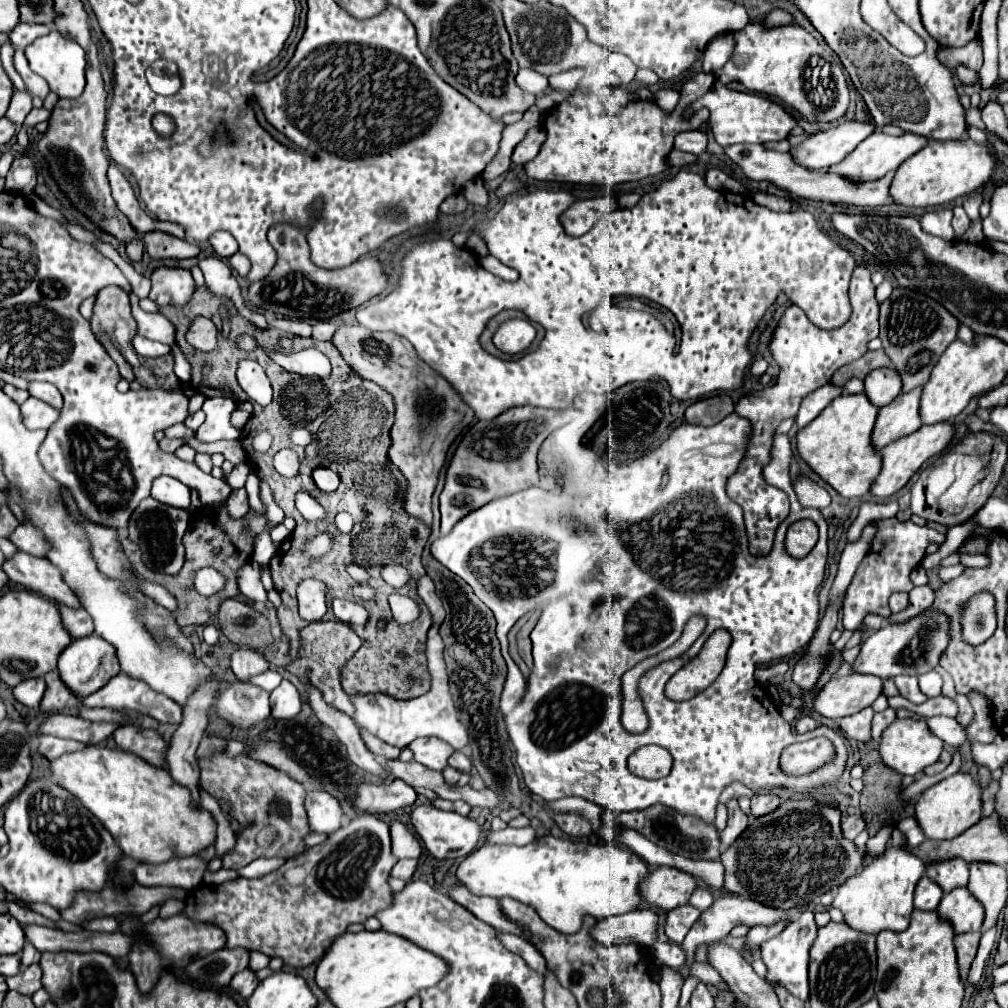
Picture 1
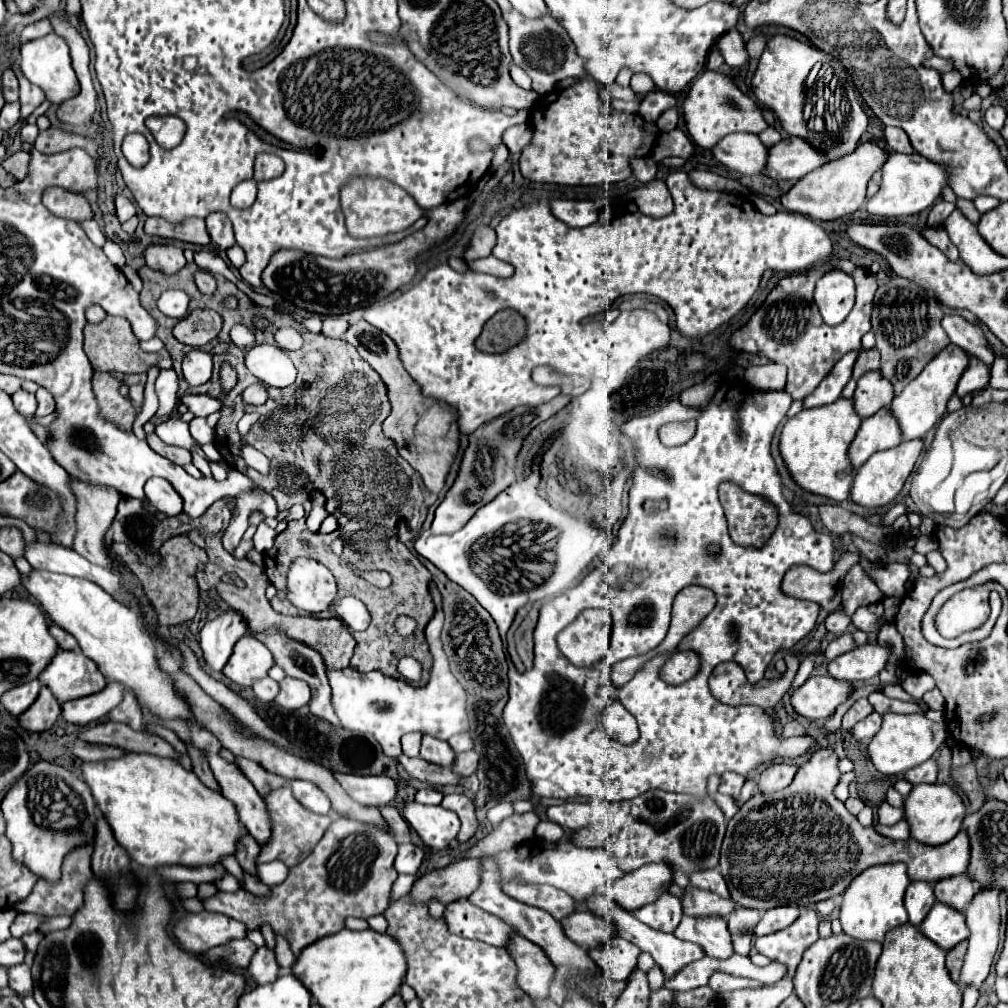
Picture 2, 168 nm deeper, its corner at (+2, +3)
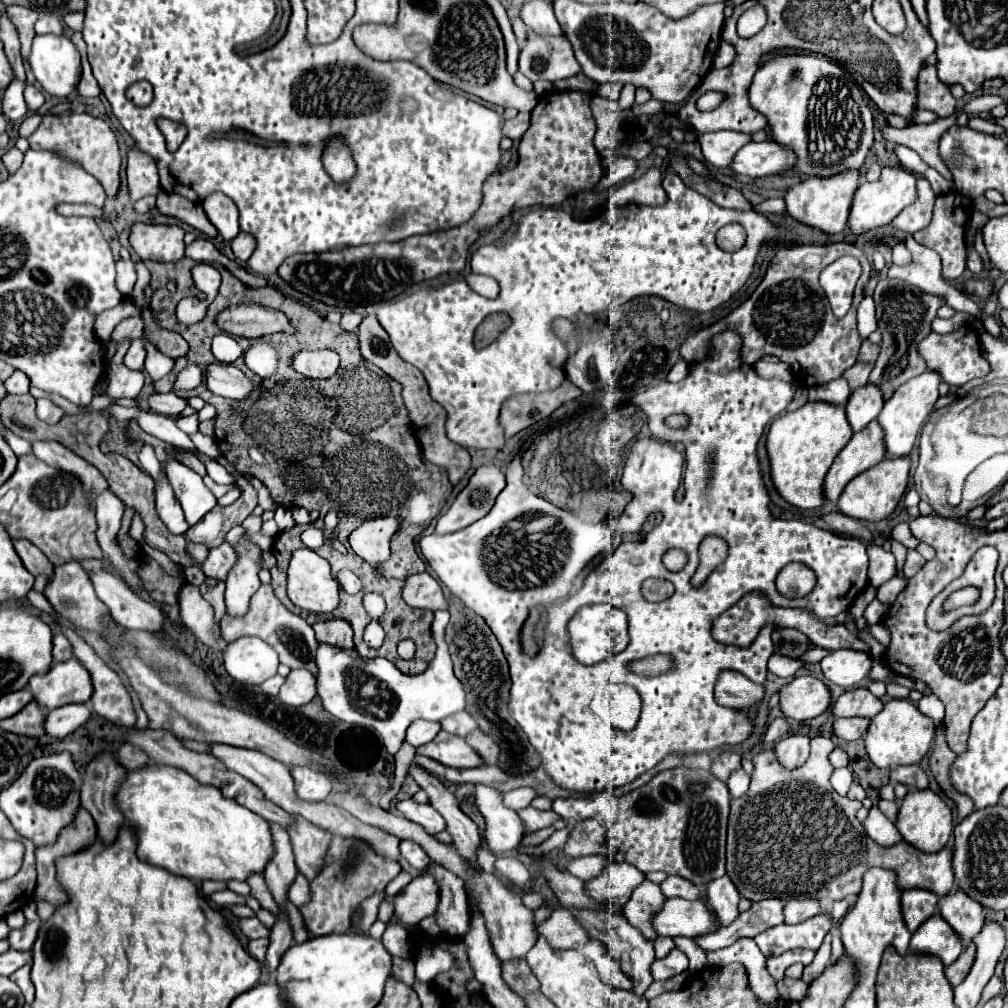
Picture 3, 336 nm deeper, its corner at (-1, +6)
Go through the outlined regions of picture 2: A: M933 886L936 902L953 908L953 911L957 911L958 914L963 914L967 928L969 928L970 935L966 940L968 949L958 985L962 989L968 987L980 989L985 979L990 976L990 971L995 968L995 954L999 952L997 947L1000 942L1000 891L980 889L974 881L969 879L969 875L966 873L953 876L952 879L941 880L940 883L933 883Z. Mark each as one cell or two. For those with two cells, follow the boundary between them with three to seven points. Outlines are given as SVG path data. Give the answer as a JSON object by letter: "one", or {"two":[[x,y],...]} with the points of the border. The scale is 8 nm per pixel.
{"A":{"two":[[979,888],[971,901],[963,913]]}}

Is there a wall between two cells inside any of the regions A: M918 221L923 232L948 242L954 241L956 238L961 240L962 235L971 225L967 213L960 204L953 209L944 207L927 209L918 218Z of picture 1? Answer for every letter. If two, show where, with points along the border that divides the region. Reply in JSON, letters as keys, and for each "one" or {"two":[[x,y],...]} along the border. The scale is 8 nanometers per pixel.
{"A":{"two":[[952,209],[951,225],[956,237]]}}

